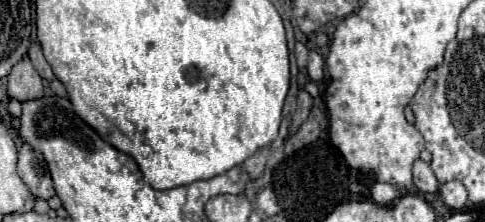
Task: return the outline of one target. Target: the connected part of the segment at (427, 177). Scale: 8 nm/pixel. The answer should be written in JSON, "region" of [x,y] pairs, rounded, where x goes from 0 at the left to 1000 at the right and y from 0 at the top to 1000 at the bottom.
{"region":[[[856,721],[856,739],[852,739],[852,829],[860,838],[860,856],[885,865],[885,874],[897,874],[905,856],[905,820],[901,820],[893,766],[885,757],[885,739],[876,739],[868,721]]]}

